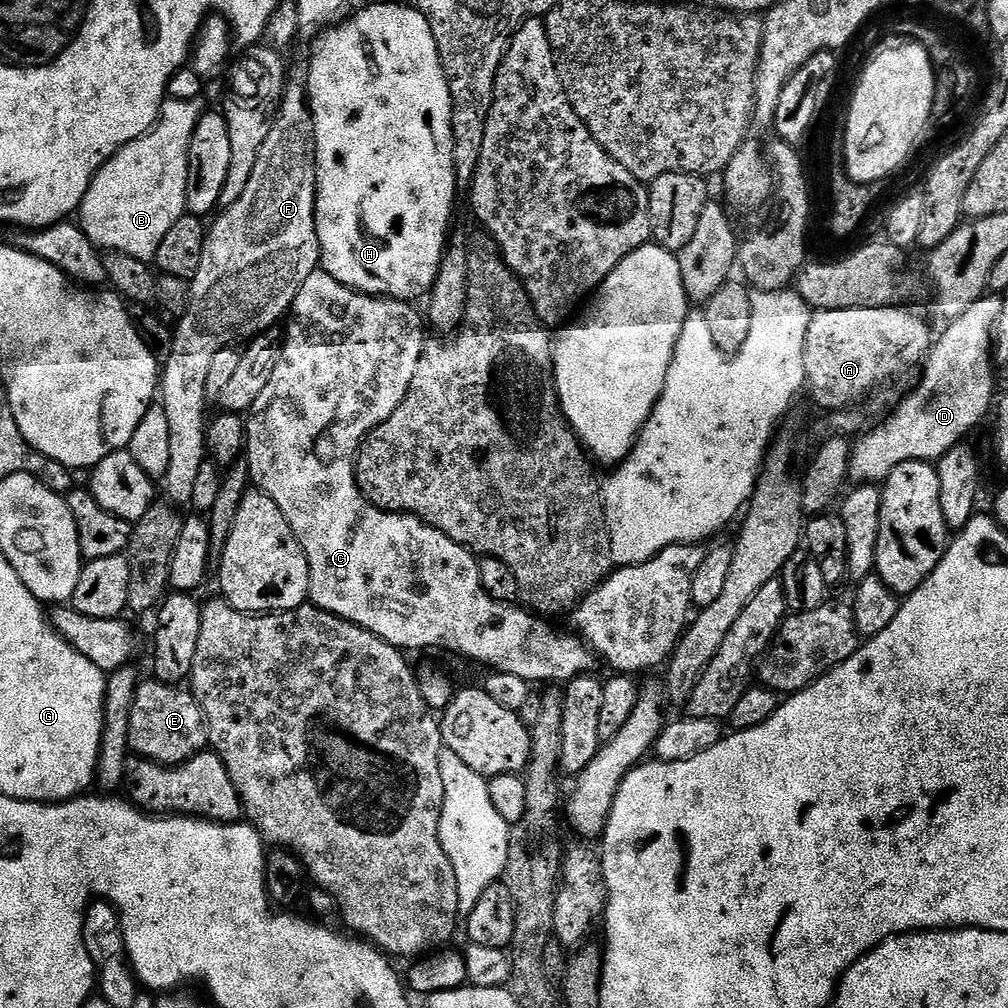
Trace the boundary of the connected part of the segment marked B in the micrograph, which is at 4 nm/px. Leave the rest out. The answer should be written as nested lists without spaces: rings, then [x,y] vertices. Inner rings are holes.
[[[165,99],[160,118],[147,136],[132,140],[114,154],[98,170],[96,177],[84,195],[78,209],[80,228],[90,238],[97,249],[109,252],[130,254],[130,258],[138,258],[149,262],[155,261],[158,246],[162,246],[162,238],[170,231],[170,226],[178,222],[178,218],[186,215],[186,182],[188,181],[188,155],[190,142],[194,138],[194,126],[202,115],[201,101]]]

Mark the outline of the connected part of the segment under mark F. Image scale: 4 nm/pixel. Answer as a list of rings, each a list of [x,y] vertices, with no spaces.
[[[289,79],[285,83],[284,96],[280,100],[280,109],[276,115],[276,121],[274,126],[270,126],[270,134],[267,136],[266,142],[262,142],[262,150],[258,150],[258,162],[254,162],[254,174],[250,174],[250,182],[246,182],[246,190],[242,190],[242,198],[238,198],[238,202],[234,202],[228,208],[223,209],[212,222],[213,224],[210,224],[204,238],[202,263],[198,265],[198,274],[194,274],[191,278],[191,296],[183,316],[179,317],[177,324],[180,325],[175,325],[170,358],[163,361],[162,379],[158,385],[158,392],[162,397],[162,405],[166,412],[167,425],[170,426],[170,464],[168,472],[165,473],[162,479],[162,492],[163,495],[165,492],[169,496],[165,497],[176,506],[180,506],[179,504],[191,505],[198,470],[202,470],[208,456],[204,407],[209,407],[210,404],[210,401],[206,398],[206,373],[210,371],[210,362],[214,358],[214,354],[218,354],[218,350],[239,345],[241,342],[251,340],[253,336],[259,336],[262,332],[275,329],[277,327],[276,323],[280,319],[281,323],[291,313],[294,298],[298,294],[298,290],[302,290],[302,282],[306,282],[306,278],[310,278],[310,274],[314,274],[321,267],[320,243],[316,233],[316,139],[314,138],[312,111],[308,108],[308,90],[301,81],[299,84],[298,81]]]

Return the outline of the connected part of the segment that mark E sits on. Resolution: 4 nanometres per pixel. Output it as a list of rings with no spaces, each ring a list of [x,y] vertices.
[[[149,678],[148,681],[137,683],[136,693],[130,706],[129,749],[137,757],[153,760],[156,764],[184,764],[209,747],[208,723],[204,717],[202,706],[187,687],[175,684],[164,684],[161,680]]]

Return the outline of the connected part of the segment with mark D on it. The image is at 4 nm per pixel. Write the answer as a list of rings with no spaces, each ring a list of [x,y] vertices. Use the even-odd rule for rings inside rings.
[[[985,294],[961,316],[947,321],[948,329],[941,336],[939,333],[934,340],[937,349],[952,348],[945,354],[944,361],[940,361],[935,354],[929,355],[922,364],[924,377],[920,380],[920,389],[910,393],[885,418],[884,424],[877,428],[869,427],[859,437],[861,440],[855,441],[848,475],[853,481],[856,480],[857,485],[887,480],[894,469],[902,466],[902,462],[941,460],[953,446],[967,437],[964,436],[967,432],[974,431],[983,422],[987,412],[989,415],[994,404],[994,329],[1004,303],[999,295]],[[975,336],[980,336],[980,361],[971,372],[972,364],[968,361],[967,354],[956,348],[970,347]]]

